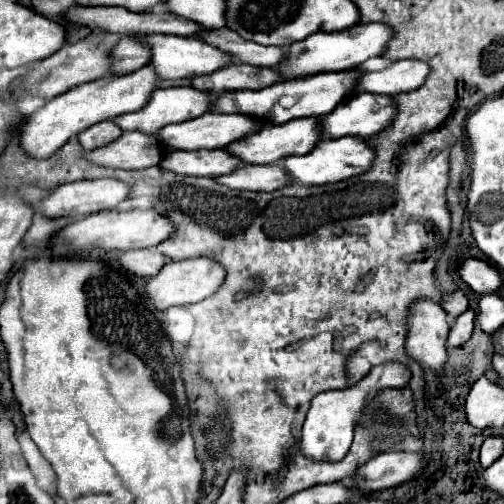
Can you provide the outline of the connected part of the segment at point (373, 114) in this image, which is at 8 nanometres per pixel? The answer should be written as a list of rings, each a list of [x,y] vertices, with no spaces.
[[[358,92],[350,98],[344,98],[330,114],[326,114],[324,120],[320,120],[318,128],[322,136],[328,138],[360,136],[366,140],[386,128],[394,114],[394,98]]]

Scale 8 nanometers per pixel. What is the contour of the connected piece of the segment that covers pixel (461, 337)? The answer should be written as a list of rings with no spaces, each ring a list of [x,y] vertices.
[[[468,308],[466,312],[462,312],[456,318],[456,322],[454,322],[454,326],[450,328],[450,334],[448,334],[448,346],[452,346],[452,348],[462,346],[472,336],[474,318],[476,318],[476,312],[472,308]]]

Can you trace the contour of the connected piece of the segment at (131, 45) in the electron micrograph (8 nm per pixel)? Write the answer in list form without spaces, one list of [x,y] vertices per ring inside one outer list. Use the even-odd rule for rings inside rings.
[[[124,36],[112,50],[110,50],[110,58],[112,58],[112,66],[110,66],[110,74],[130,74],[142,66],[148,64],[150,58],[150,50],[146,50],[146,46],[140,44],[138,36]]]

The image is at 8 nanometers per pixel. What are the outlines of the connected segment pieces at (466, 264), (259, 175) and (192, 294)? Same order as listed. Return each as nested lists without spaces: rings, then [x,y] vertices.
[[[466,258],[458,268],[460,278],[478,294],[496,292],[502,284],[502,278],[494,266],[478,258]]]
[[[240,164],[236,170],[224,176],[216,176],[214,182],[224,184],[232,190],[254,190],[254,192],[274,192],[286,184],[292,184],[292,178],[276,164],[264,166],[246,166]]]
[[[190,258],[182,262],[170,262],[146,282],[146,294],[156,310],[166,310],[170,306],[194,304],[208,298],[210,294],[214,294],[214,290],[218,290],[222,278],[224,278],[222,266],[216,266],[216,262],[210,258]]]

